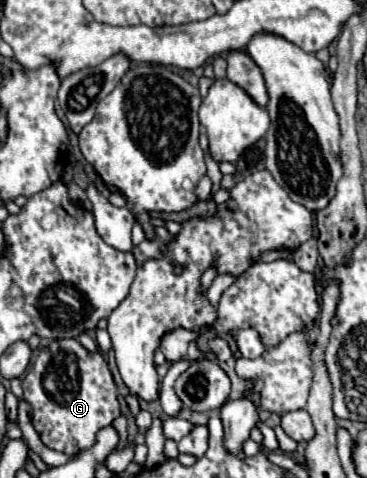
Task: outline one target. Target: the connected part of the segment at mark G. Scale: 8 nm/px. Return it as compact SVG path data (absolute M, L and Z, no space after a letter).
M61 339L43 347L23 377L23 393L31 405L33 427L41 441L49 449L69 455L91 447L97 431L121 415L117 385L105 357L101 353L89 353L77 339Z

